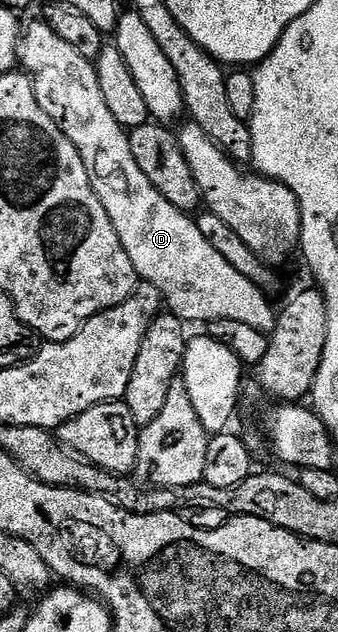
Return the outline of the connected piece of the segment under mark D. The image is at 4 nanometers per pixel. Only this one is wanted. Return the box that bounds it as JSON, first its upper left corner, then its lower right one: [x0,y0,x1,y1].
[18,22,277,334]

